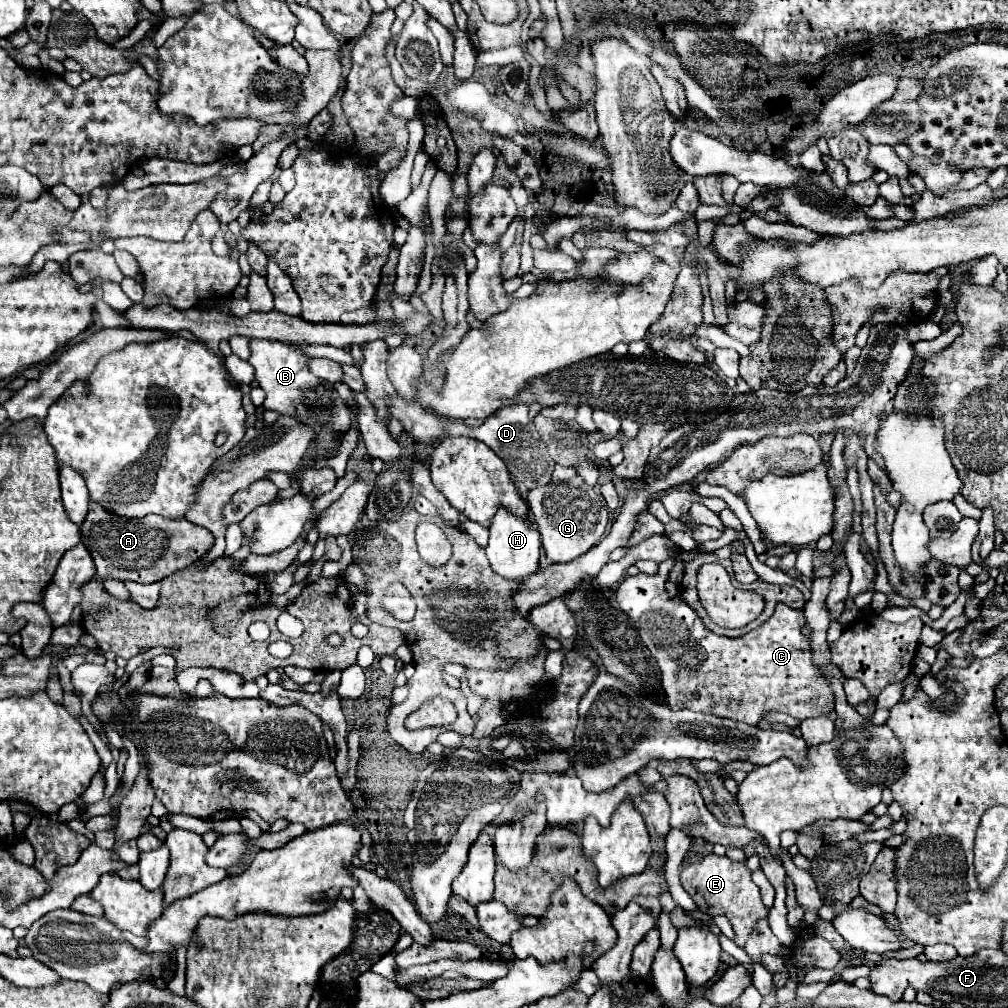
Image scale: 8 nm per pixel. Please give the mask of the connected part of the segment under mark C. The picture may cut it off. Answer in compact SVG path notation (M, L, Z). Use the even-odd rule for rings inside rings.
M670 558L660 563L656 575L640 573L634 577L626 577L616 589L616 599L620 609L634 621L640 639L658 661L658 667L662 671L662 687L668 697L668 705L672 709L686 707L702 713L712 713L722 719L728 717L734 721L744 721L750 725L758 725L758 721L766 711L788 713L798 721L804 721L808 717L828 715L830 711L834 711L834 693L828 681L814 667L808 637L804 637L800 631L806 623L802 609L790 609L780 603L774 615L766 623L746 633L744 637L728 639L716 635L708 627L704 627L702 619L696 615L694 609L690 609L688 603L684 603L680 595L678 597L668 595L664 581L674 566L674 561Z

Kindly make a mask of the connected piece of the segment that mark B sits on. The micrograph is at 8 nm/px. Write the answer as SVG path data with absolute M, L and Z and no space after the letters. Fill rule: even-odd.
M250 339L250 349L252 349L250 365L256 369L256 381L260 389L266 393L264 409L278 411L280 415L298 415L298 419L306 419L306 423L314 423L314 427L320 423L318 439L314 439L320 441L316 443L316 449L320 455L326 455L326 451L334 451L340 443L338 437L350 429L350 409L342 399L338 399L334 387L326 385L322 379L314 377L308 371L306 367L308 357L294 345ZM318 391L330 391L330 393L318 393Z

